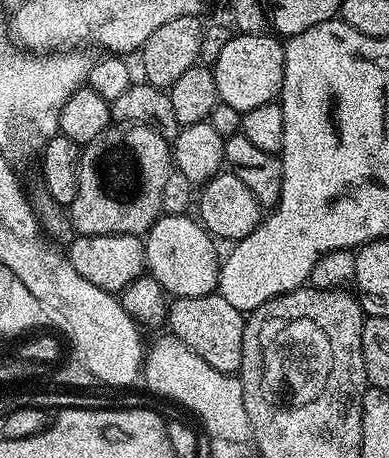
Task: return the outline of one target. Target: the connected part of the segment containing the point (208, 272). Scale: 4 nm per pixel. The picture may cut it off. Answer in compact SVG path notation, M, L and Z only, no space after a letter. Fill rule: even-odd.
M159 215L149 232L145 233L145 271L171 297L196 298L209 296L217 289L220 271L220 252L214 249L215 237L211 236L193 215Z

